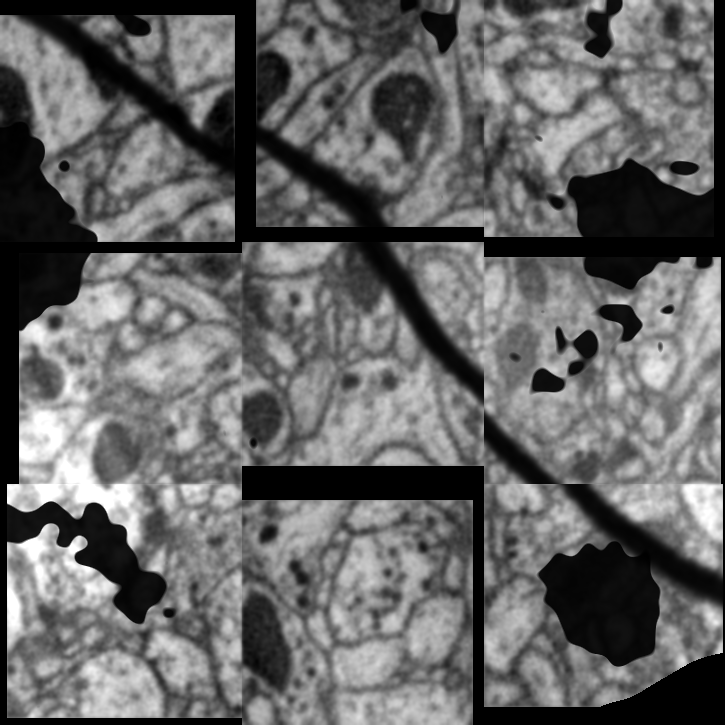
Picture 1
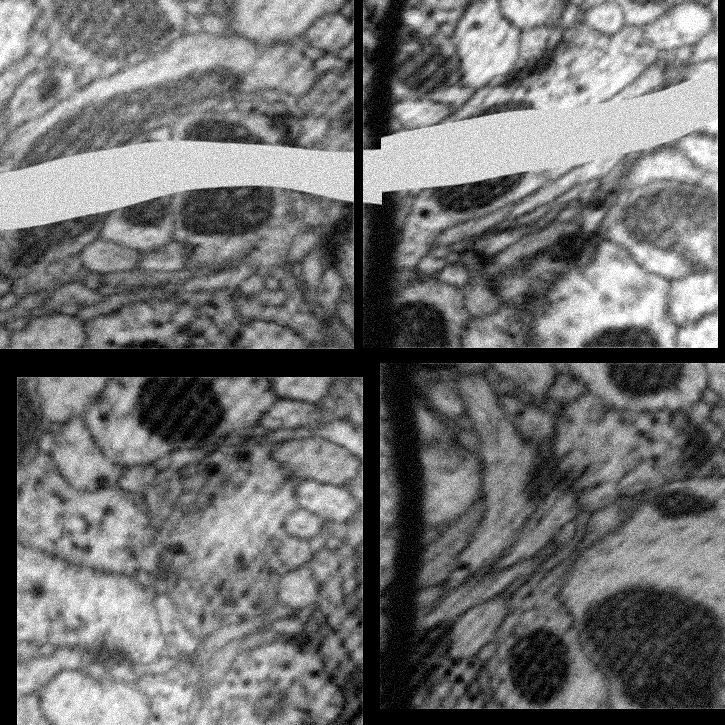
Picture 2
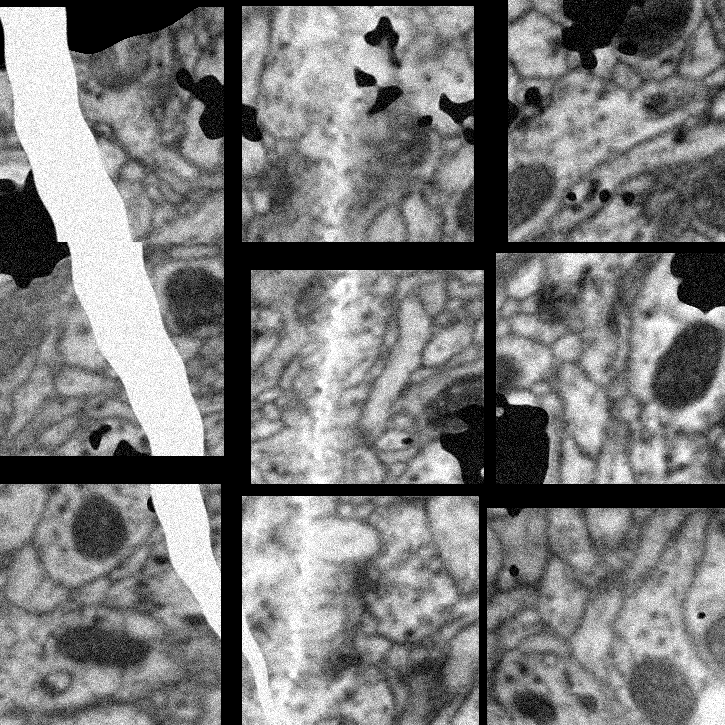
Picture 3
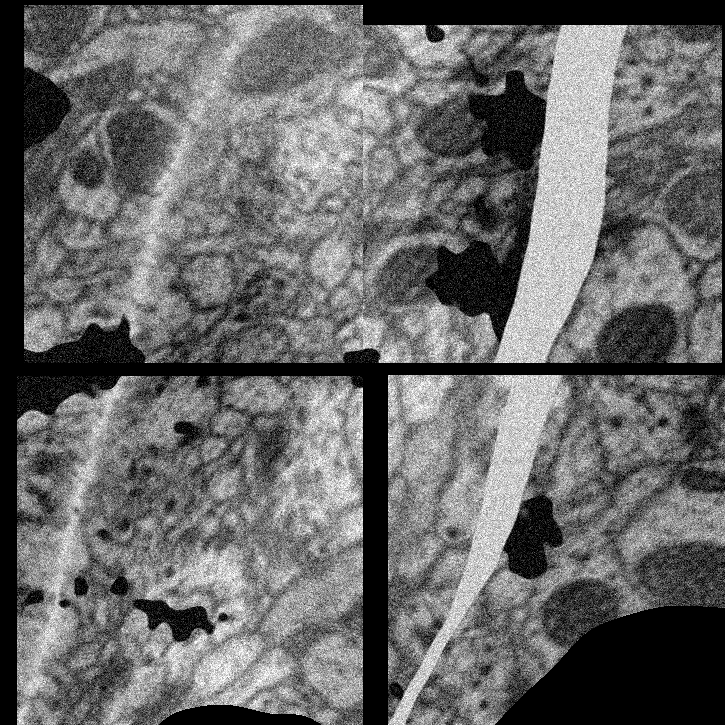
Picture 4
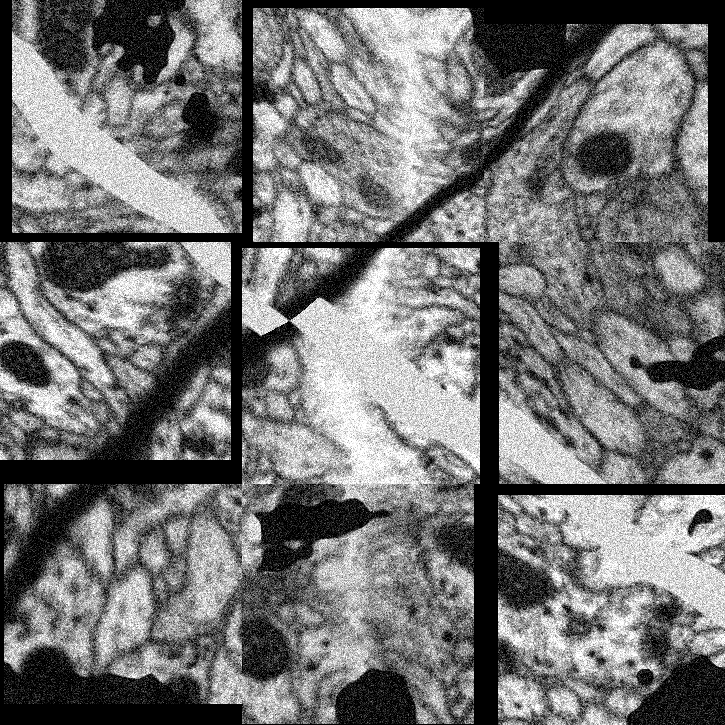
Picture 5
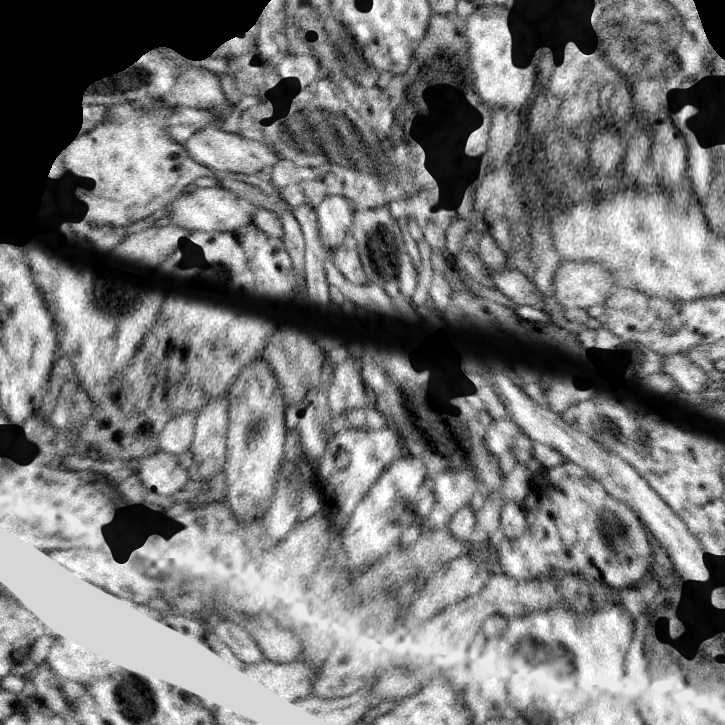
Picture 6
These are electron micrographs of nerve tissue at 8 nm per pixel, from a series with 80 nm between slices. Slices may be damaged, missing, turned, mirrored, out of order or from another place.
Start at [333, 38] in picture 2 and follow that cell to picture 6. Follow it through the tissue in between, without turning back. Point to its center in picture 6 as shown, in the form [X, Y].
[581, 287]

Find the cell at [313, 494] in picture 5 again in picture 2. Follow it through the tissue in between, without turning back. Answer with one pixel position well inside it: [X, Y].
[334, 503]

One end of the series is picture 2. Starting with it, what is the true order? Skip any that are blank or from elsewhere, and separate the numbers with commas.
2, 4, 3, 6, 1, 5

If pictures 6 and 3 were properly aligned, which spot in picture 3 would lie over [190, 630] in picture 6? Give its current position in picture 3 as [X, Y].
[508, 664]

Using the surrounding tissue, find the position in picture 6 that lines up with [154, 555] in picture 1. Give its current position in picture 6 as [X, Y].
[83, 473]

